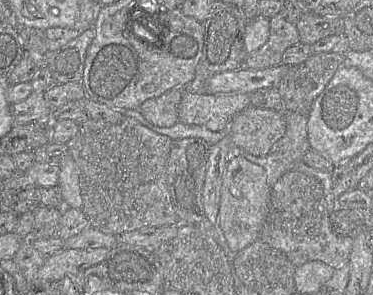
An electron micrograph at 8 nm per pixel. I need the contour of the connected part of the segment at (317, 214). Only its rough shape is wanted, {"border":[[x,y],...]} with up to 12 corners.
{"border":[[296,170],[271,187],[259,240],[295,267],[349,262],[321,182]]}

